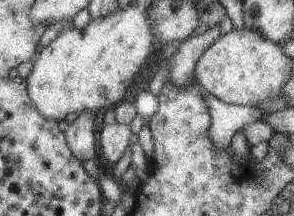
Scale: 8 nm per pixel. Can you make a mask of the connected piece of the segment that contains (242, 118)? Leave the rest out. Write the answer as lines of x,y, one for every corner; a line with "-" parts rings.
207,91
204,93
204,98
209,104
212,115
212,126
209,128
209,133
215,147
221,151
229,148
237,131
242,130
249,123
261,120
265,114
268,114
263,113
256,106
228,104

